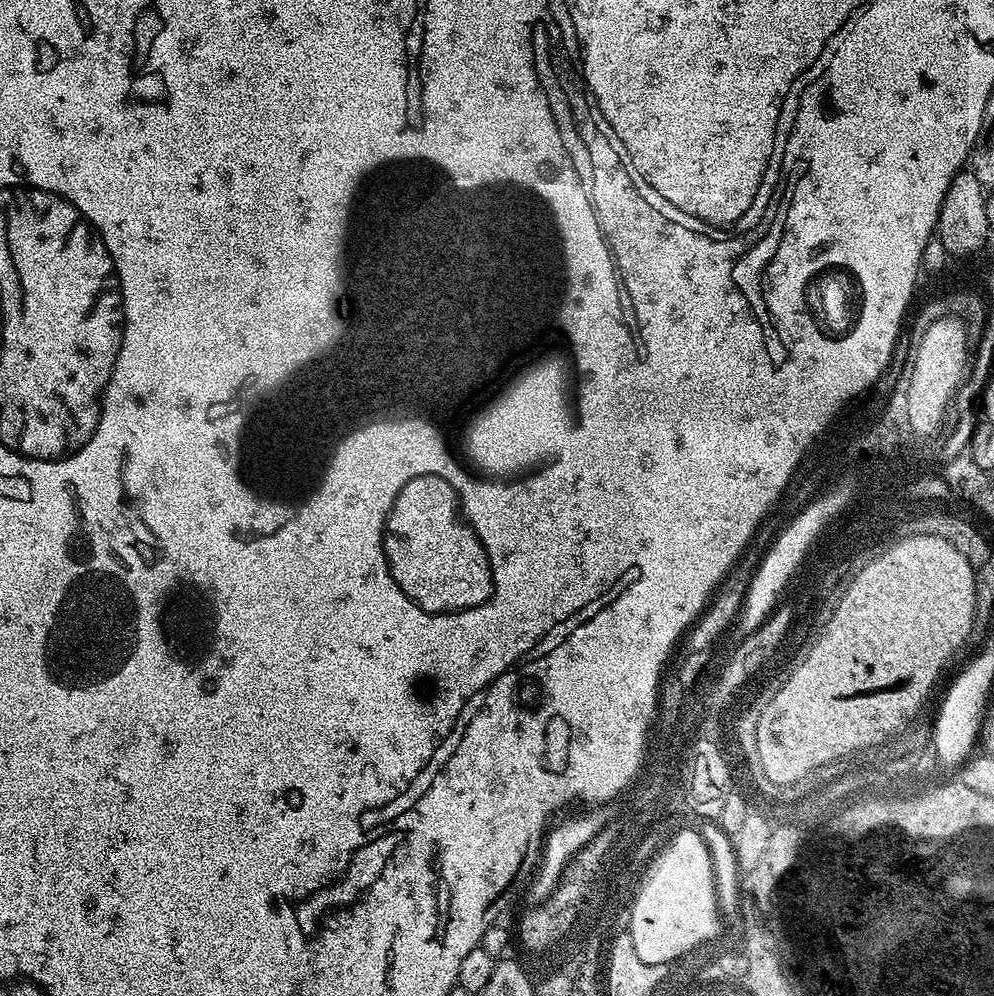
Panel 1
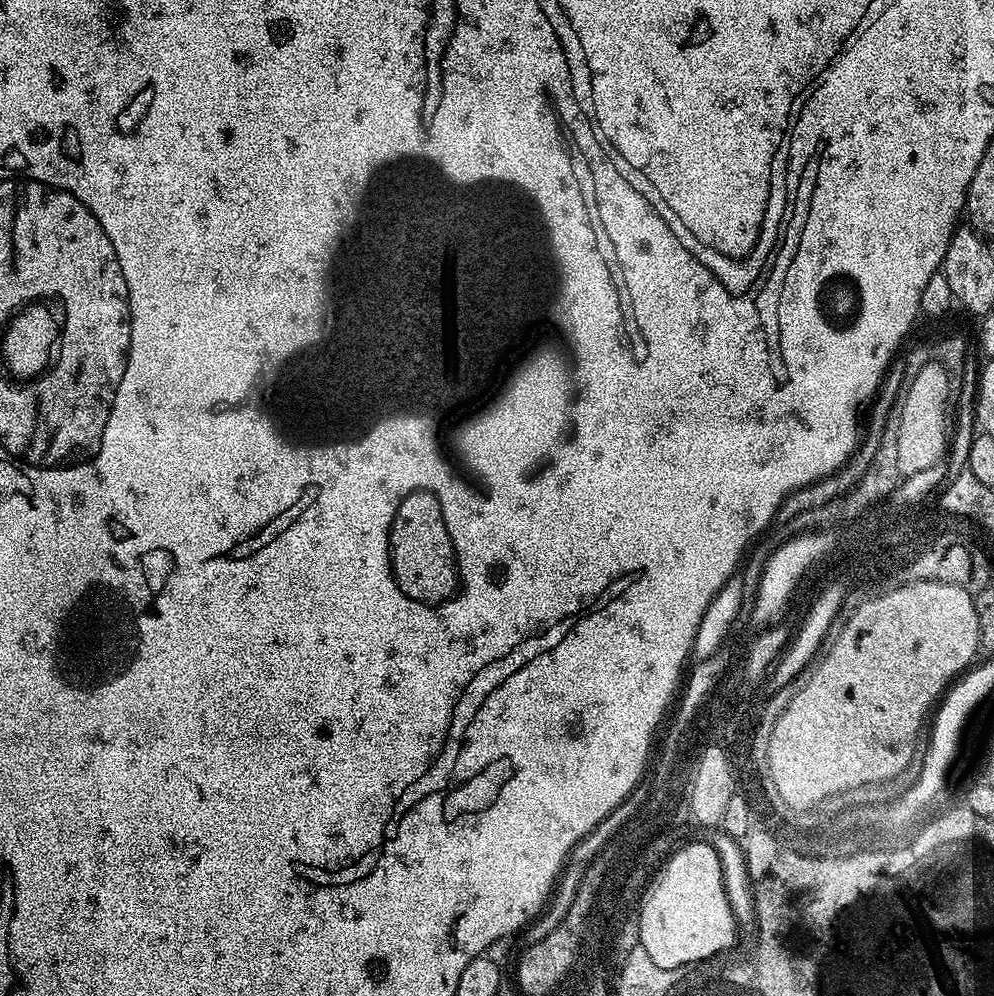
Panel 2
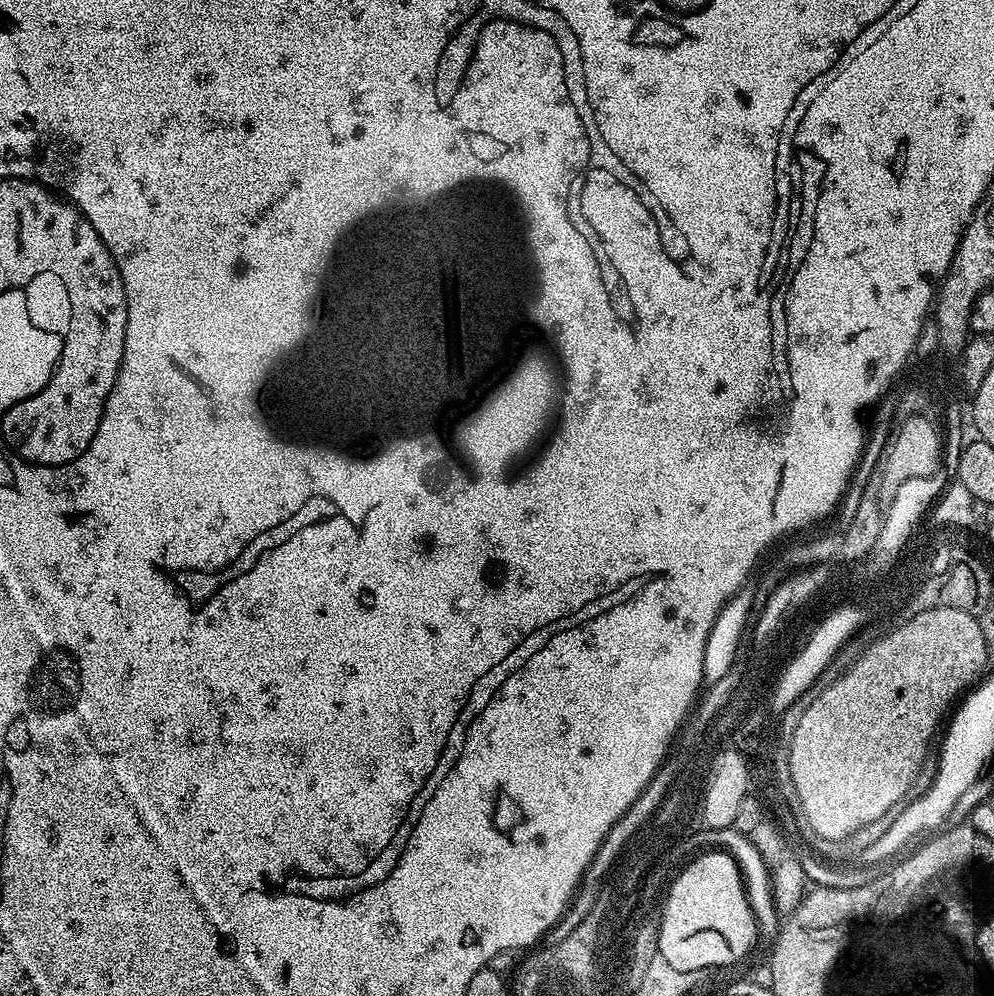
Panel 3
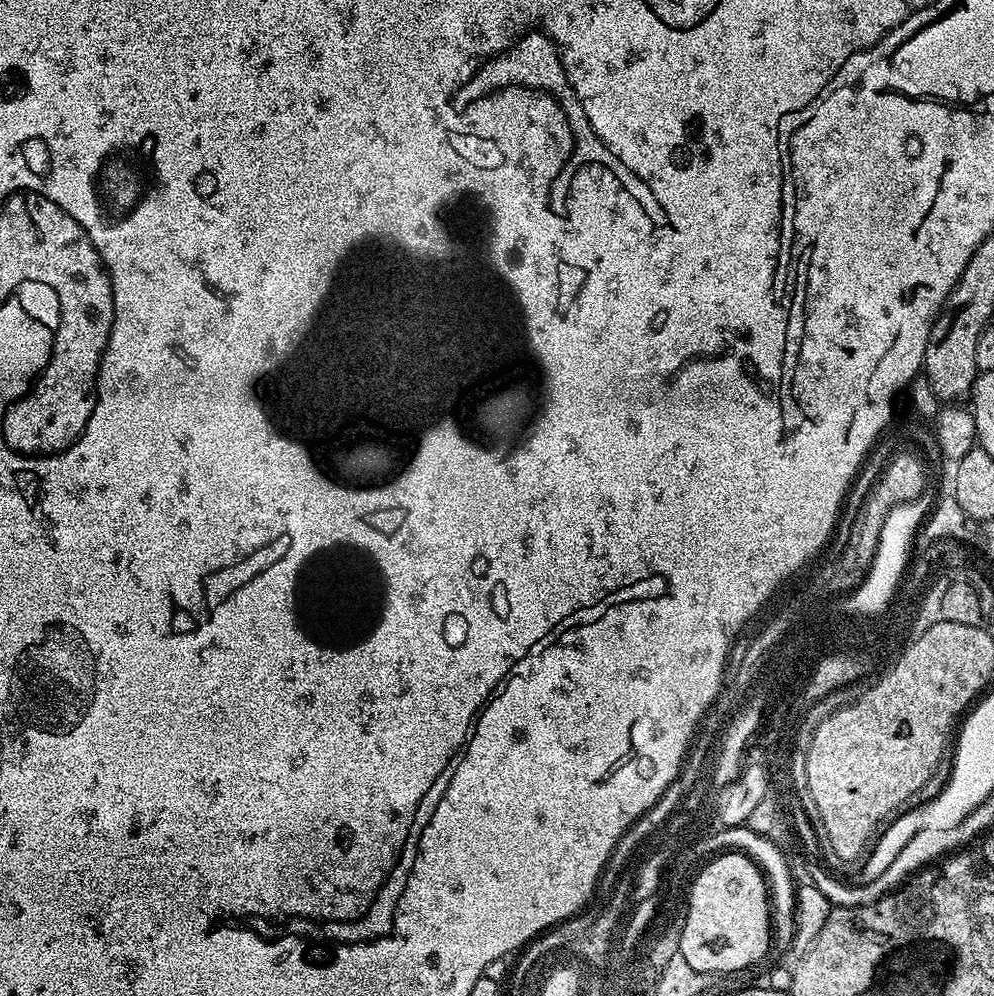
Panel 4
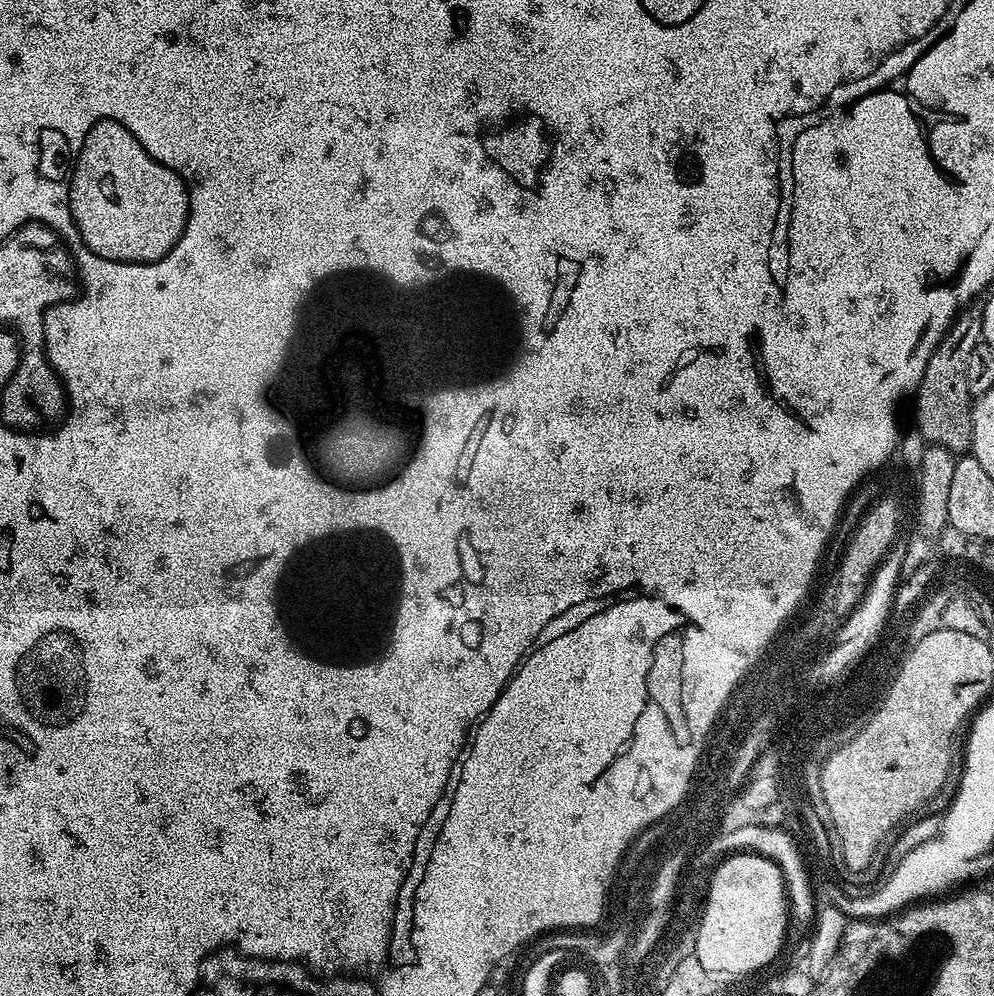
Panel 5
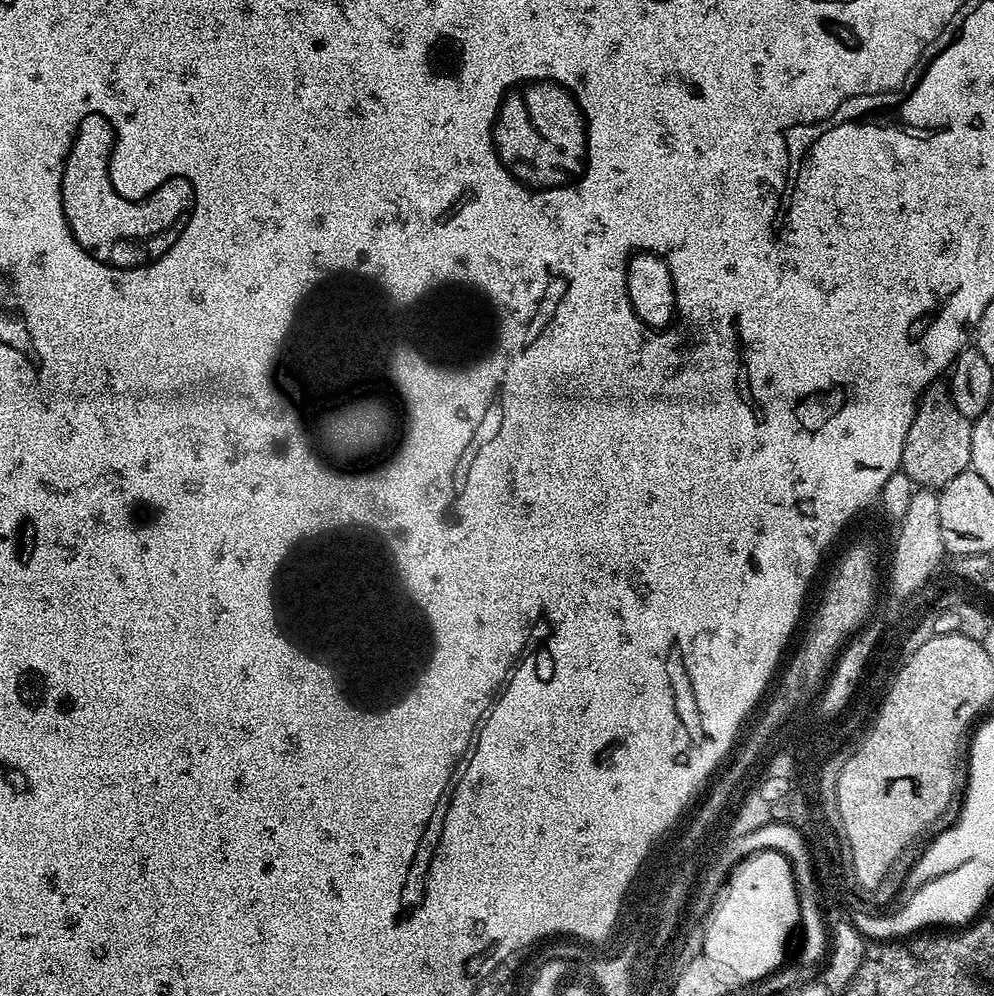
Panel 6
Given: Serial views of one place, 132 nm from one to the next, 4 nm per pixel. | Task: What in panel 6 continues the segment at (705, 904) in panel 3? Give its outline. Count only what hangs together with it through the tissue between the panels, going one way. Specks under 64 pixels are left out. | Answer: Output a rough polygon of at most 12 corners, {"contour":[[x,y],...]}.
{"contour":[[790,861],[727,873],[708,953],[743,976],[785,963],[800,922]]}

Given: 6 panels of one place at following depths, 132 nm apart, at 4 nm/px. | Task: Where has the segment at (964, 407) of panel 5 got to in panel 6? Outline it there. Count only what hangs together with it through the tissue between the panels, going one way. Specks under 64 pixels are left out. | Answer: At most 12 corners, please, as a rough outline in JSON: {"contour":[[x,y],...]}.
{"contour":[[947,383],[924,389],[901,469],[939,490],[969,471],[973,421]]}

